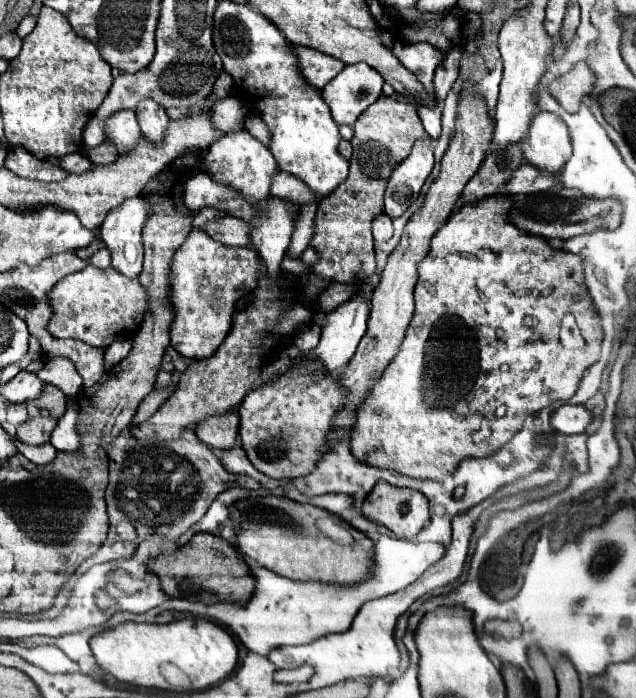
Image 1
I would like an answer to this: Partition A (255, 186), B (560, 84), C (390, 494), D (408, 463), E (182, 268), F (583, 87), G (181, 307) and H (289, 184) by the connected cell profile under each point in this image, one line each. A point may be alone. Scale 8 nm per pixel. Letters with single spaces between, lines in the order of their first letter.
A
B F
C
D
E G
H

